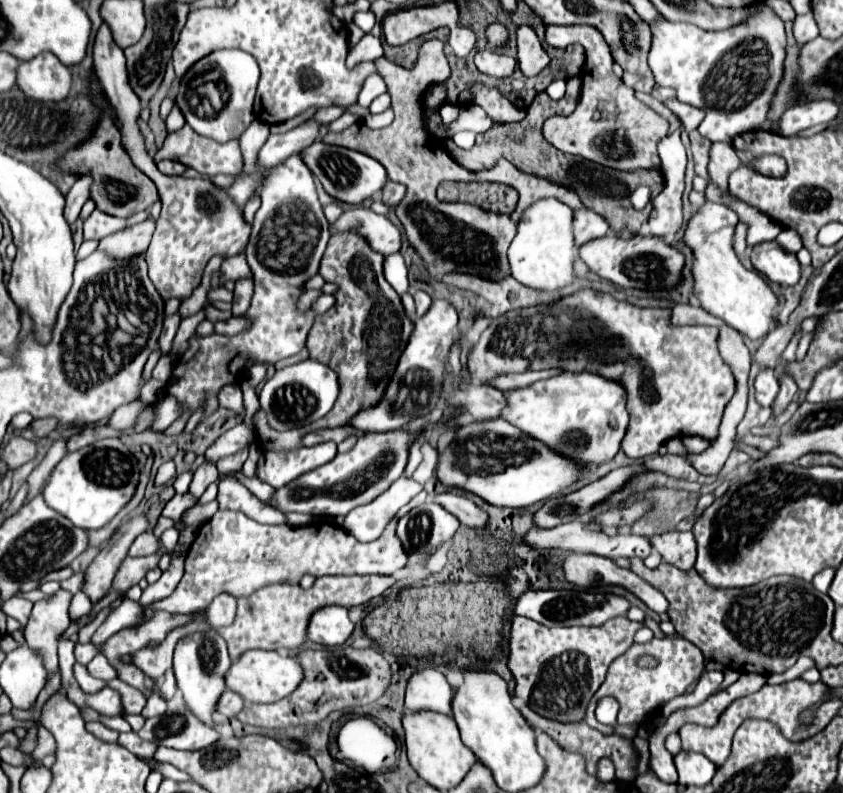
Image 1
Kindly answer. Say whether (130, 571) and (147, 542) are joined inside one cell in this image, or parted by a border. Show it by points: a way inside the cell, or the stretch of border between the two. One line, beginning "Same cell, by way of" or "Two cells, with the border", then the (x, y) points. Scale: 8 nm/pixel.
Two cells, with the border (128, 555), (132, 557), (150, 556), (151, 554), (158, 552), (158, 549), (160, 549), (161, 544)

